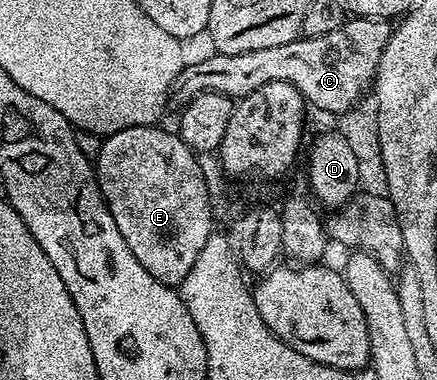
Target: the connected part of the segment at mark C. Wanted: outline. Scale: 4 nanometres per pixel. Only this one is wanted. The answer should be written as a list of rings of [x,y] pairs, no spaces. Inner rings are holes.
[[[351,18],[342,24],[333,34],[328,36],[303,36],[293,42],[285,42],[285,46],[265,46],[265,50],[249,50],[245,54],[210,54],[196,64],[188,63],[183,69],[173,89],[174,103],[186,106],[194,96],[202,96],[205,92],[215,92],[218,96],[238,98],[253,94],[253,90],[266,86],[269,82],[289,82],[297,86],[304,101],[323,112],[344,114],[352,111],[363,95],[372,91],[375,72],[379,69],[381,54],[391,38],[393,28],[383,18]]]

